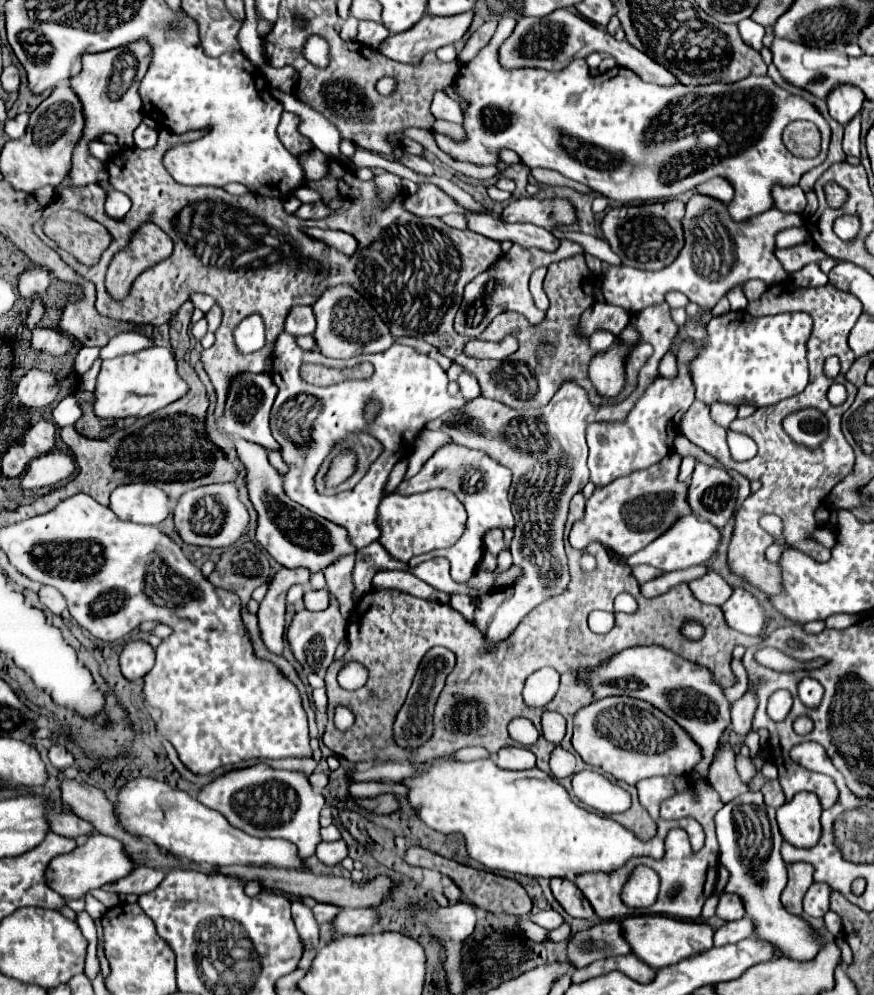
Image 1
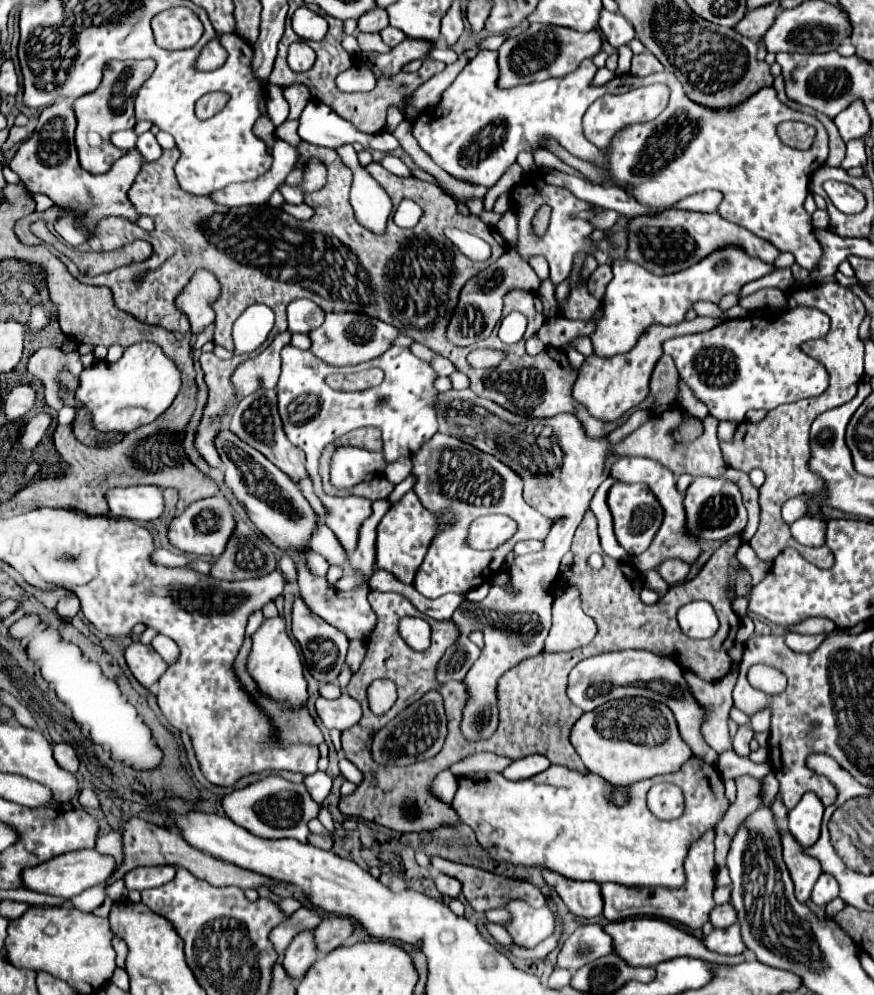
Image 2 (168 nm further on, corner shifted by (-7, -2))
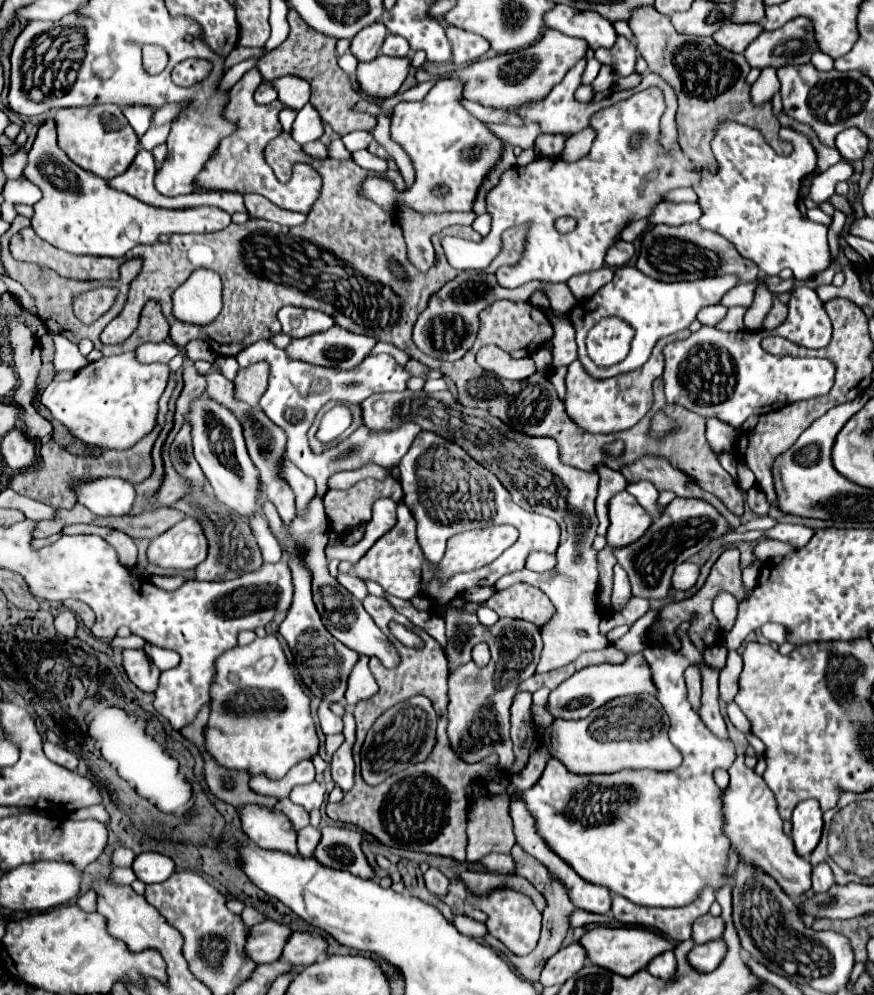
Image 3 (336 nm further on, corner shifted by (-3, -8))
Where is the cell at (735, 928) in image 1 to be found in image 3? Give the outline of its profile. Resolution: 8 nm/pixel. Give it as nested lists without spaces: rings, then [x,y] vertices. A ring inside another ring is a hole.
[[[713,940],[713,942],[707,942],[707,944],[697,944],[689,952],[689,962],[699,972],[711,972],[721,964],[725,954],[727,954],[725,940]]]

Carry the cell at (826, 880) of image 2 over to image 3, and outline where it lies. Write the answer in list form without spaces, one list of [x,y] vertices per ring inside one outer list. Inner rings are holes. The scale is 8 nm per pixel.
[[[819,864],[813,868],[813,892],[827,892],[833,886],[833,872],[827,864]]]

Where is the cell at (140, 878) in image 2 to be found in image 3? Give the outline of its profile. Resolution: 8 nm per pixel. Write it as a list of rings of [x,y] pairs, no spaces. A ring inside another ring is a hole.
[[[155,852],[139,854],[133,862],[135,876],[145,884],[161,884],[175,872],[175,864],[171,858]]]

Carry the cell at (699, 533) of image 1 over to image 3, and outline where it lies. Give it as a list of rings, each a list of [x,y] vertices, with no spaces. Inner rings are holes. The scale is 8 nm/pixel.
[[[639,480],[639,482],[629,482],[627,484],[627,492],[633,494],[637,498],[637,502],[647,510],[649,516],[653,516],[653,520],[661,518],[663,508],[657,504],[659,498],[659,490],[655,488],[653,482],[649,480]]]

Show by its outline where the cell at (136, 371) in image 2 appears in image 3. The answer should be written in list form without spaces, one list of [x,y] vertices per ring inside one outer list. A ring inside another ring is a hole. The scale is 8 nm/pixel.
[[[125,352],[87,364],[71,380],[51,382],[39,400],[79,440],[99,448],[125,450],[157,424],[159,398],[165,392],[169,374],[167,364],[143,364],[133,352]]]

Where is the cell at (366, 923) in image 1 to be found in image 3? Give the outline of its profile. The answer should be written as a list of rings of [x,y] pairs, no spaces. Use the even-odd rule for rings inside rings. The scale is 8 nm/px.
[[[293,932],[289,942],[283,948],[283,960],[289,960],[291,964],[315,964],[321,960],[327,952],[329,944],[321,934],[311,932]]]

